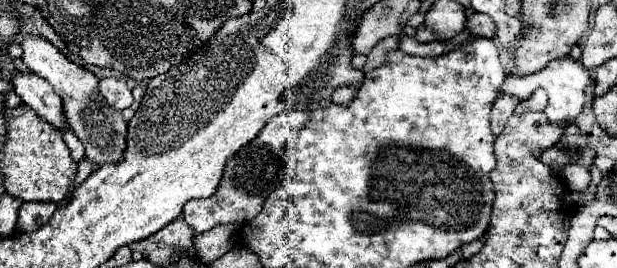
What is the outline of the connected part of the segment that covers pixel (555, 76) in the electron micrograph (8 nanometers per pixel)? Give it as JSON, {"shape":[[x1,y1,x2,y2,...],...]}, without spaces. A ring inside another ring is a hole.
{"shape":[[556,59,546,65,544,71,530,77,510,77,508,81,532,81,532,85,544,87,548,91,548,107,558,109,560,113,548,113,554,123,572,125,584,105,584,89,590,83,590,73,580,61]]}

